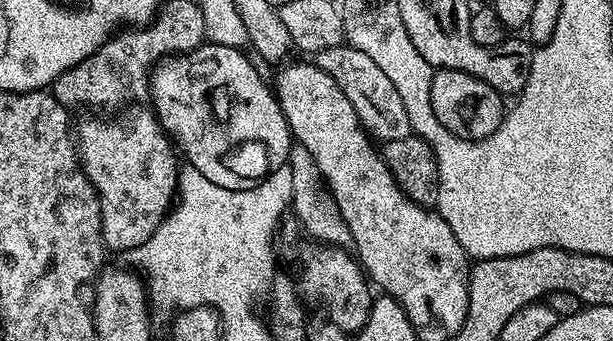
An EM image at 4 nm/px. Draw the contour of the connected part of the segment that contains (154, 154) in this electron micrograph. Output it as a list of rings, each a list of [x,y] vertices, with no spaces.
[[[134,105],[126,113],[122,120],[86,119],[76,127],[76,146],[82,171],[96,189],[100,201],[102,241],[111,252],[123,253],[129,253],[134,248],[144,245],[144,241],[148,241],[148,237],[152,237],[154,230],[162,224],[166,212],[175,202],[180,170],[180,159],[172,146],[172,140],[162,130],[153,110],[146,108],[145,111],[142,105]]]

